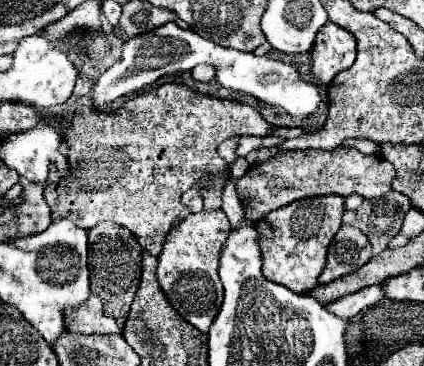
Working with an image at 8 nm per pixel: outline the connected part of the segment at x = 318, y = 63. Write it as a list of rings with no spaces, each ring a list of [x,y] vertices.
[[[327,22],[315,36],[311,50],[311,76],[329,84],[339,72],[353,66],[357,56],[357,42],[351,32]]]

